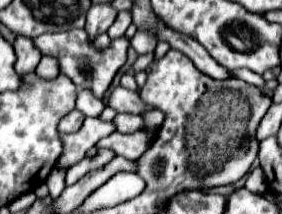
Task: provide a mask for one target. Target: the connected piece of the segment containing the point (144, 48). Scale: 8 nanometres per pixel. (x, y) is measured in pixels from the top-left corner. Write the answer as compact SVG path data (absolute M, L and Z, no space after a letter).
M137 30L134 37L130 40L131 47L138 53L143 55L153 52L156 48L156 39L150 35L150 31Z

